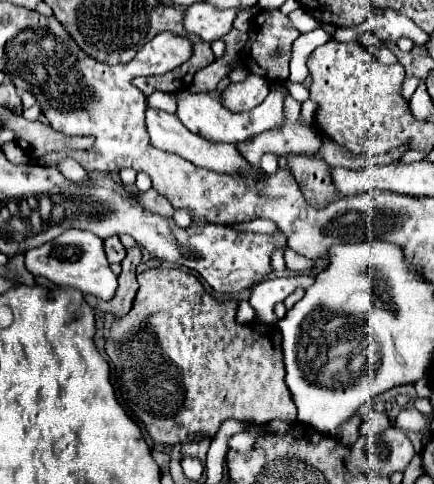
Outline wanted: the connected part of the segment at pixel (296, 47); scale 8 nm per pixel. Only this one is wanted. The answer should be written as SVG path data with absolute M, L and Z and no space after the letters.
M313 29L309 33L301 33L295 43L293 43L293 49L291 49L291 75L289 75L289 81L297 81L301 83L307 75L309 75L309 69L307 69L307 59L311 55L311 51L323 43L327 43L331 37L321 29Z

